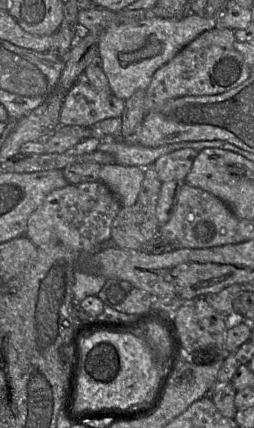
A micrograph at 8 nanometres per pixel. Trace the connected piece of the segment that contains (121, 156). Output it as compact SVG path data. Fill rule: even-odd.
M102 139L98 145L98 151L111 154L117 163L145 169L154 165L159 157L182 148L192 148L199 152L205 148L224 149L224 147L222 140L178 142L159 147L145 147L139 144L129 144L119 139Z

